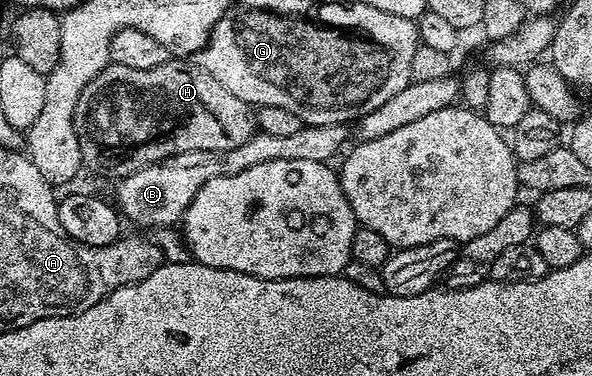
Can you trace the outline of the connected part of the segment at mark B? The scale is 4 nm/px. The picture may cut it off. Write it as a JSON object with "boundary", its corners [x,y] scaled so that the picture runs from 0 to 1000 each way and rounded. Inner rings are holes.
{"boundary":[[[512,332],[505,354],[486,364],[458,364],[429,356],[427,367],[410,375],[404,396],[382,402],[324,402],[282,418],[253,444],[216,457],[198,497],[196,548],[213,585],[233,593],[238,604],[285,604],[291,593],[304,596],[313,577],[313,559],[323,545],[329,513],[343,503],[353,476],[372,465],[410,460],[424,439],[444,439],[444,428],[539,428],[556,434],[561,412],[583,380],[584,340],[576,332],[546,332],[525,338]]]}

